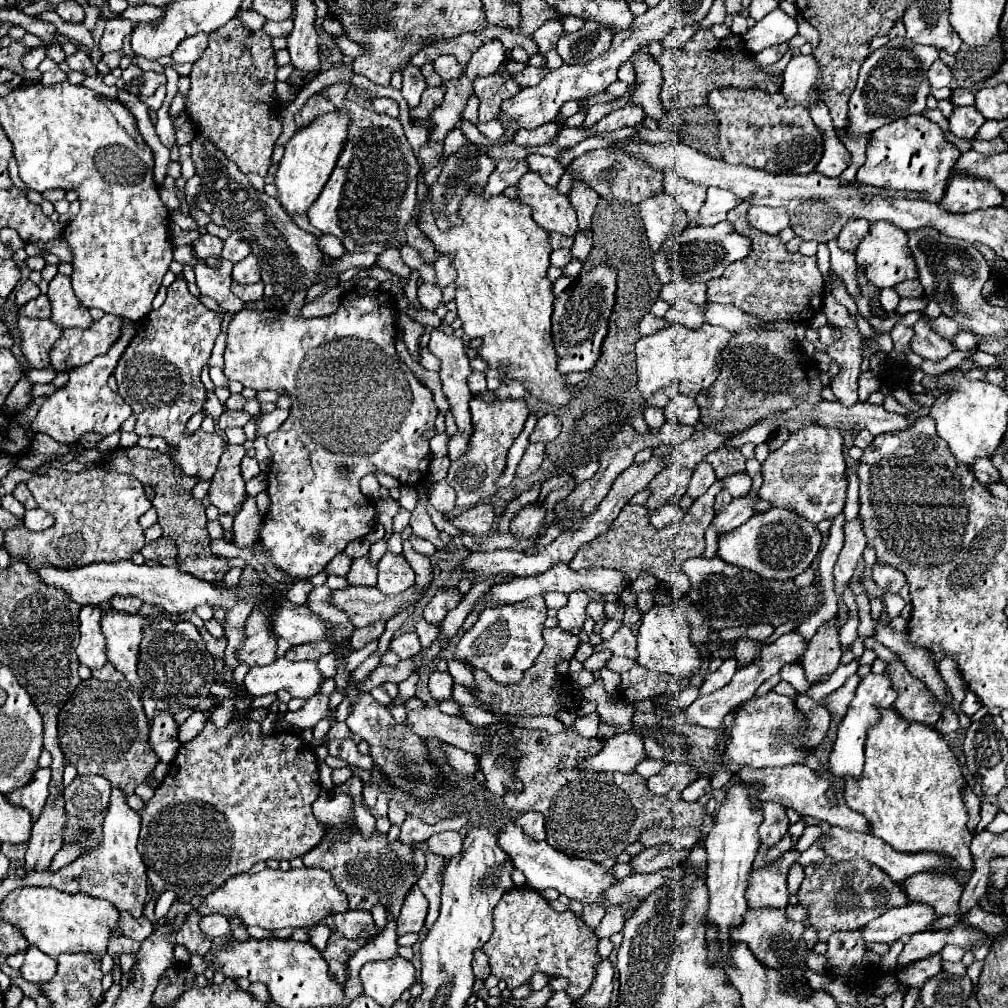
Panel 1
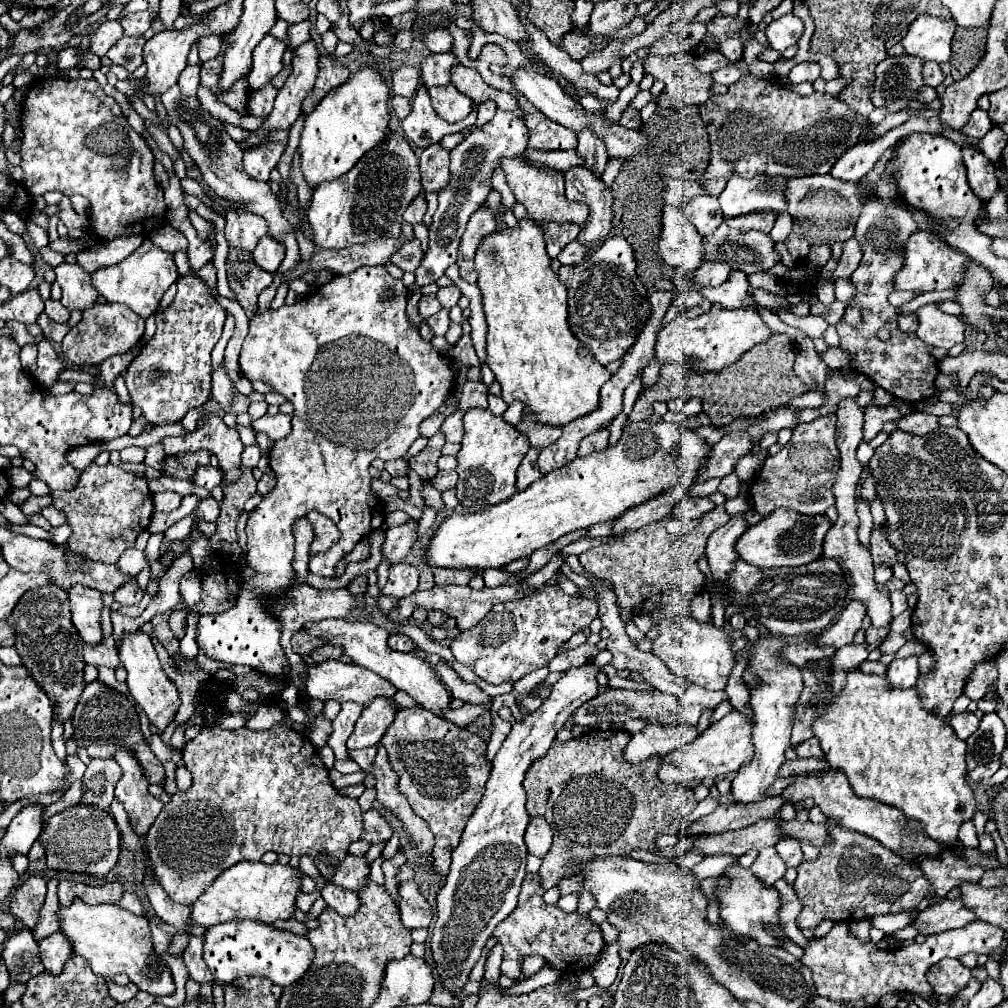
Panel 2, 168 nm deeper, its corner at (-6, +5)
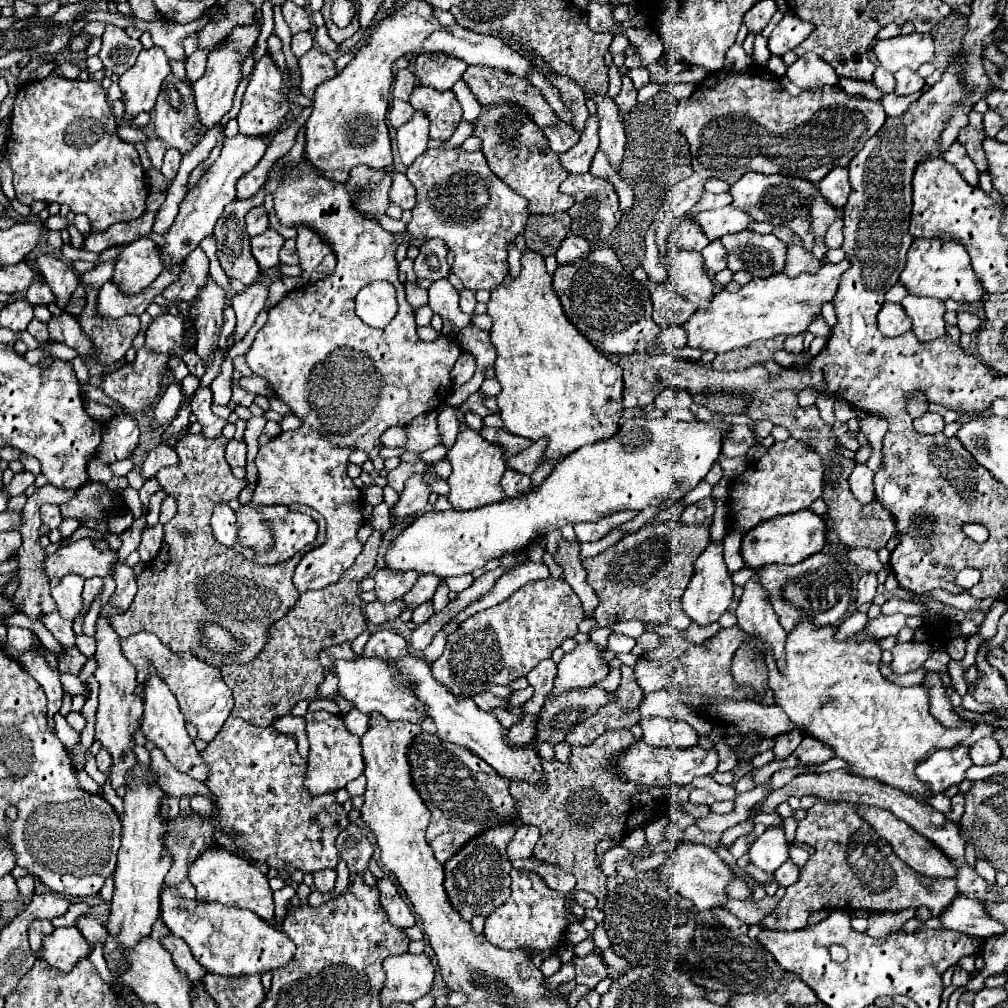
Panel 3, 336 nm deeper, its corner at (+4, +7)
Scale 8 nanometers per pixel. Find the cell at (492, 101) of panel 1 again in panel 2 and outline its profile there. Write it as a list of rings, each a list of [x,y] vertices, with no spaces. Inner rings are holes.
[[[486,101],[486,103],[482,103],[480,107],[478,107],[478,121],[476,121],[476,127],[482,127],[484,123],[488,123],[492,117],[494,117],[494,113],[496,113],[496,105],[492,103],[492,101]]]

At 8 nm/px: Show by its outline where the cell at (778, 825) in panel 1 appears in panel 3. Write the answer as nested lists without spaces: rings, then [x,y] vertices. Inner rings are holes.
[[[788,859],[786,863],[782,863],[778,867],[778,871],[774,871],[774,877],[776,877],[776,881],[782,887],[788,887],[790,883],[794,883],[798,879],[798,867],[796,867],[796,863],[792,859]]]

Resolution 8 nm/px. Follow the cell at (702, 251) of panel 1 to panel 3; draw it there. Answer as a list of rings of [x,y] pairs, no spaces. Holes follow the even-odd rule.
[[[740,231],[734,235],[720,237],[728,251],[728,269],[744,269],[752,277],[770,277],[782,271],[786,261],[786,247],[780,239],[760,235],[754,231]]]

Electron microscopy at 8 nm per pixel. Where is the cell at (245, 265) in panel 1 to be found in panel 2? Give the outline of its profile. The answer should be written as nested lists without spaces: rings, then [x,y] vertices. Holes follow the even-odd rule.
[[[264,235],[264,237],[258,241],[256,249],[254,249],[254,261],[256,261],[262,269],[274,273],[274,271],[280,267],[282,259],[284,259],[284,253],[286,253],[286,247],[284,247],[280,241],[276,241],[276,239]]]

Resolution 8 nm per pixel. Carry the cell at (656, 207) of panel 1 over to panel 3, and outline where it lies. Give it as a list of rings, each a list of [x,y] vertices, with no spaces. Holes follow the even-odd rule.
[[[666,243],[666,247],[668,257],[672,259],[668,277],[670,281],[674,281],[676,291],[696,307],[706,307],[706,303],[714,295],[714,283],[702,269],[702,255],[698,251],[688,251],[672,243]]]

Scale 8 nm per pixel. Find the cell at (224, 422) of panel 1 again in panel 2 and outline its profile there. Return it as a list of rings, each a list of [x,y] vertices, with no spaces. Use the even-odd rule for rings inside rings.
[[[220,363],[212,371],[212,399],[216,399],[226,413],[236,413],[236,415],[248,411],[248,405],[250,405],[250,399],[236,391],[234,383],[226,373],[224,363]]]

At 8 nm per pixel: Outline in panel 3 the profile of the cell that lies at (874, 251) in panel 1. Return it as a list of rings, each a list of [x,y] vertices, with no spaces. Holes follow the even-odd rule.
[[[914,239],[908,251],[908,263],[900,275],[900,283],[908,289],[910,295],[918,297],[934,297],[940,301],[968,301],[978,303],[984,295],[982,283],[978,283],[970,257],[960,243],[950,243],[942,239]]]

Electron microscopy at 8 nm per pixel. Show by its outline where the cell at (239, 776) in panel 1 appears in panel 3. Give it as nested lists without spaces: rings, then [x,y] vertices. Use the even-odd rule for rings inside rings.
[[[228,717],[224,727],[218,731],[218,735],[206,745],[206,749],[200,751],[202,759],[208,763],[208,779],[204,781],[208,791],[214,795],[216,811],[208,817],[188,811],[180,813],[176,819],[168,821],[168,829],[162,835],[162,843],[166,851],[170,851],[172,867],[164,879],[164,885],[174,887],[180,897],[184,899],[196,898],[194,885],[188,879],[190,865],[212,845],[218,845],[216,831],[224,831],[236,845],[238,853],[246,853],[250,861],[256,863],[268,863],[274,869],[284,869],[288,873],[302,871],[302,873],[316,873],[322,869],[336,869],[340,863],[340,855],[336,849],[336,837],[350,825],[348,811],[336,801],[334,793],[326,795],[310,795],[304,787],[306,779],[306,761],[296,751],[296,741],[290,735],[284,735],[276,731],[272,725],[258,727],[250,725],[244,719]]]

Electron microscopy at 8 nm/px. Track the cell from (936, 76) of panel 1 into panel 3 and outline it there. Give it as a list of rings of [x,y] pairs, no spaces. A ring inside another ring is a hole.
[[[904,67],[902,71],[894,73],[894,77],[896,77],[896,93],[898,95],[910,95],[910,93],[922,91],[922,87],[924,87],[924,79],[914,69]]]

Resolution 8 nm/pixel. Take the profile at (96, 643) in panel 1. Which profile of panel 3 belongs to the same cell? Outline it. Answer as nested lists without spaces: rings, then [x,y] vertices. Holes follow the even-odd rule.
[[[66,575],[52,581],[52,597],[58,605],[60,617],[74,621],[82,611],[82,587],[84,579],[80,575]]]

